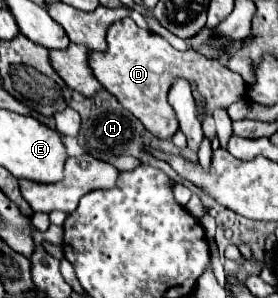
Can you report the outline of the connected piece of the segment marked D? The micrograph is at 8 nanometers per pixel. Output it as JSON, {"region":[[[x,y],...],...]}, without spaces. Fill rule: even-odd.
{"region":[[[130,17],[110,25],[106,43],[106,53],[90,53],[90,69],[94,77],[110,95],[118,99],[124,109],[138,117],[142,125],[160,139],[170,139],[178,131],[176,115],[174,111],[170,111],[166,99],[170,83],[178,77],[184,77],[186,81],[194,81],[198,85],[198,91],[206,99],[208,113],[212,113],[216,107],[228,109],[232,103],[242,99],[244,79],[238,73],[230,71],[222,61],[206,59],[192,49],[186,53],[176,51],[164,37],[140,29]]]}

